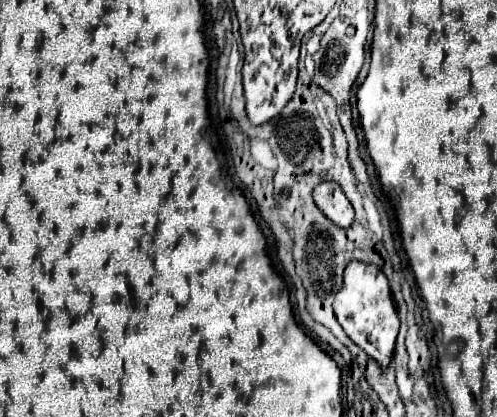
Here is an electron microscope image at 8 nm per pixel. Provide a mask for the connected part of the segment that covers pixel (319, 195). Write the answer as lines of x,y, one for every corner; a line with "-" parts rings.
323,181
321,185
315,187
313,199
317,207
325,213
325,217
329,217
337,227
343,227
343,229
351,227
355,211
349,199
343,195
343,189
337,183

